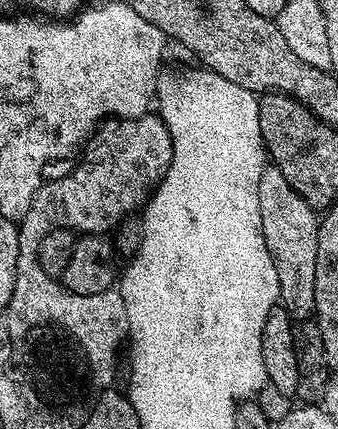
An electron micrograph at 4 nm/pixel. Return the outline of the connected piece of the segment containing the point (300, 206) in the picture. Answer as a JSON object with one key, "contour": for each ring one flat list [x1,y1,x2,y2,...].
{"contour":[[273,165,263,170,257,187,257,201,260,204,261,233,277,275,279,300,293,318,307,318,314,310,319,216]]}

